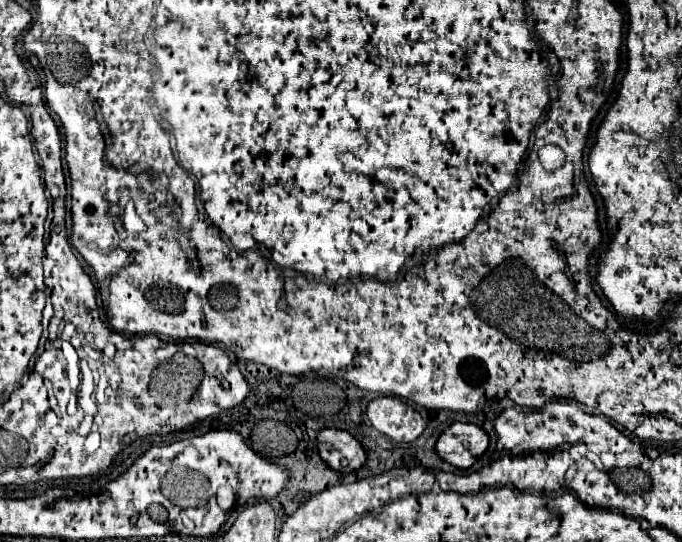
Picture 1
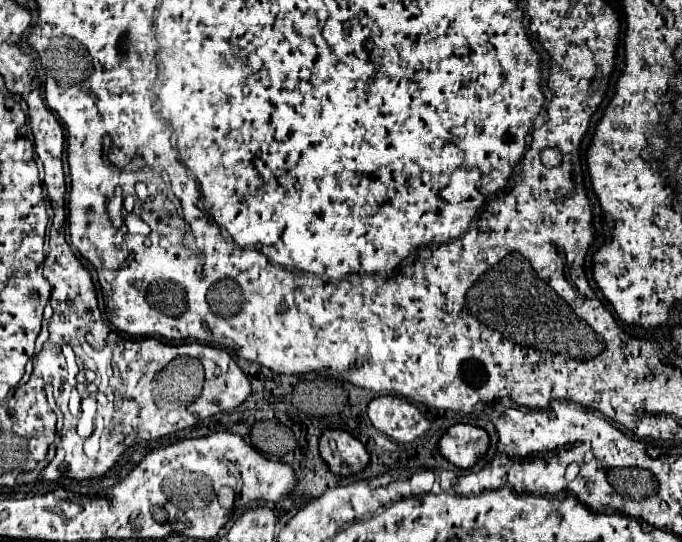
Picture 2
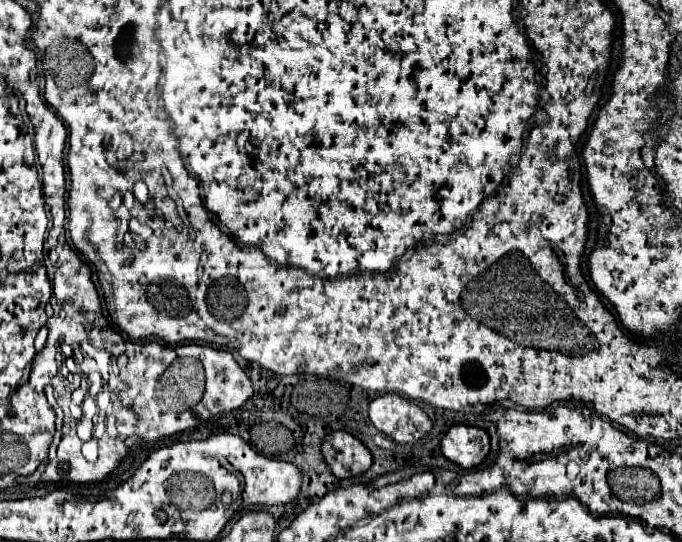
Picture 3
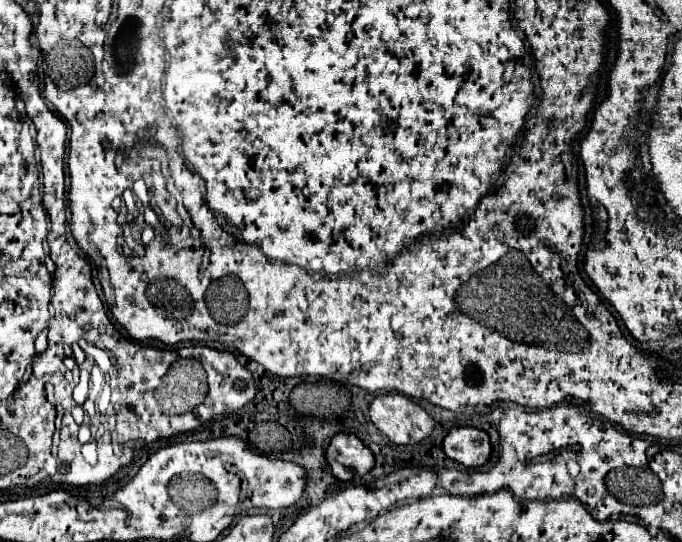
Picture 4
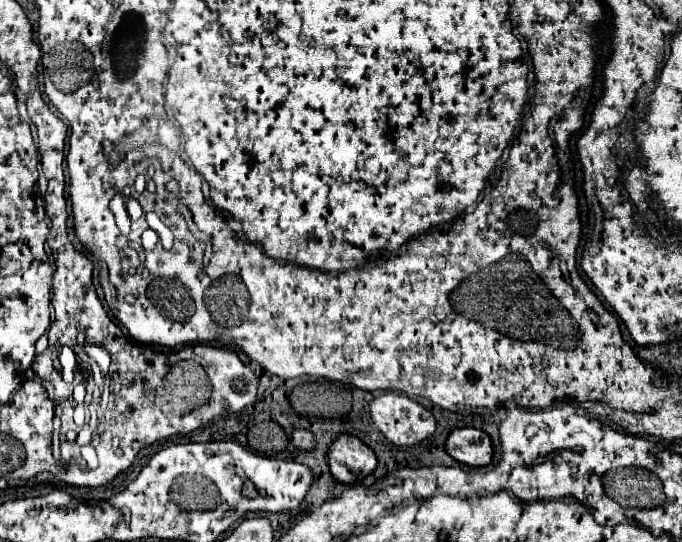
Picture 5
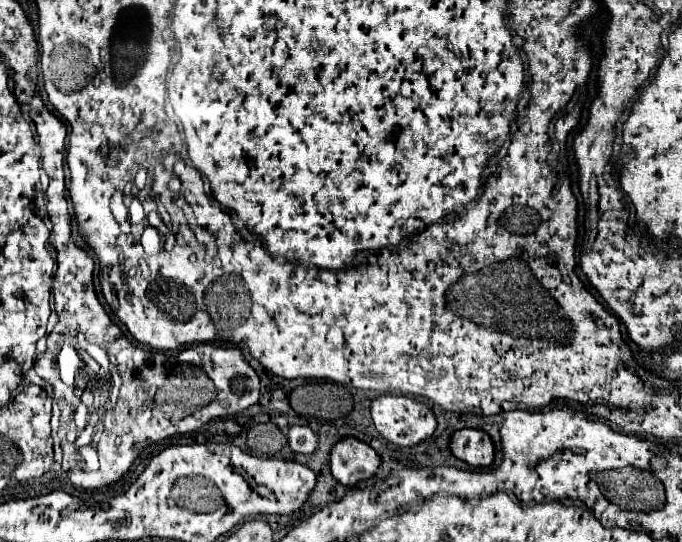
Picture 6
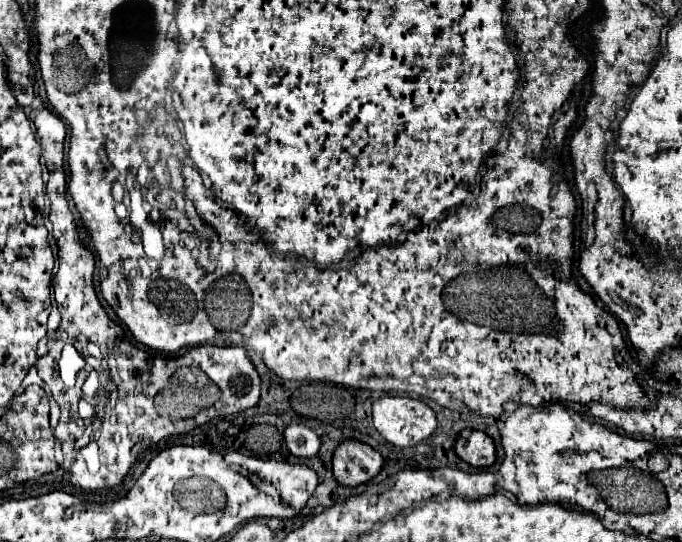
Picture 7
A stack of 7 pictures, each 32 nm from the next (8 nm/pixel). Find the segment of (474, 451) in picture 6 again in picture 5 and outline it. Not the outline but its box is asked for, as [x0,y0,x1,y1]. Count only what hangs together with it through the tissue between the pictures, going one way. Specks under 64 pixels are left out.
[446,428,492,466]

